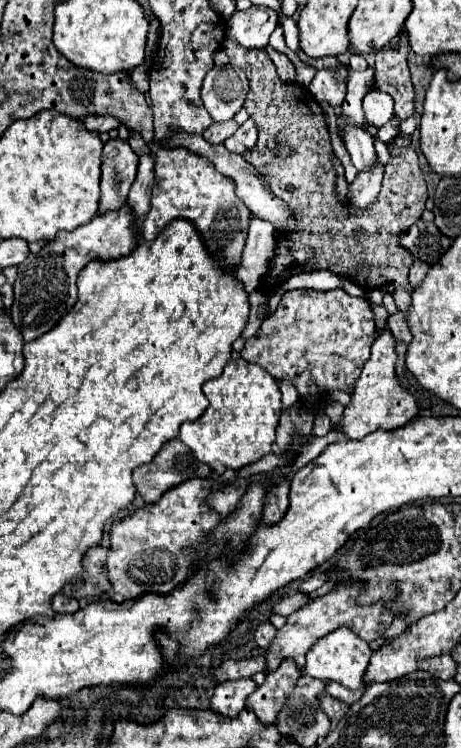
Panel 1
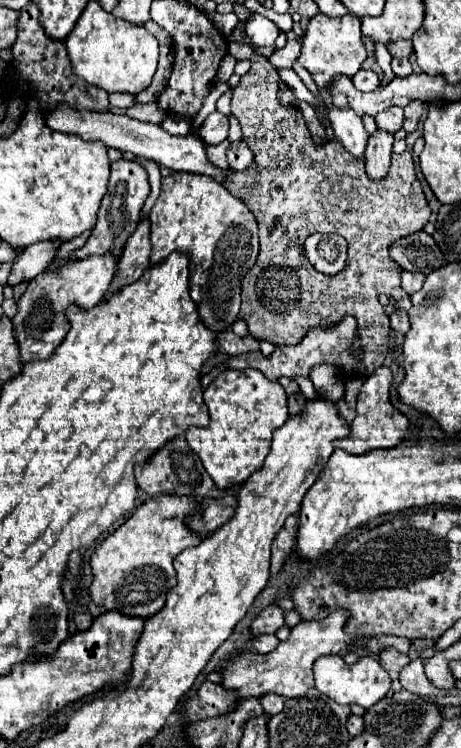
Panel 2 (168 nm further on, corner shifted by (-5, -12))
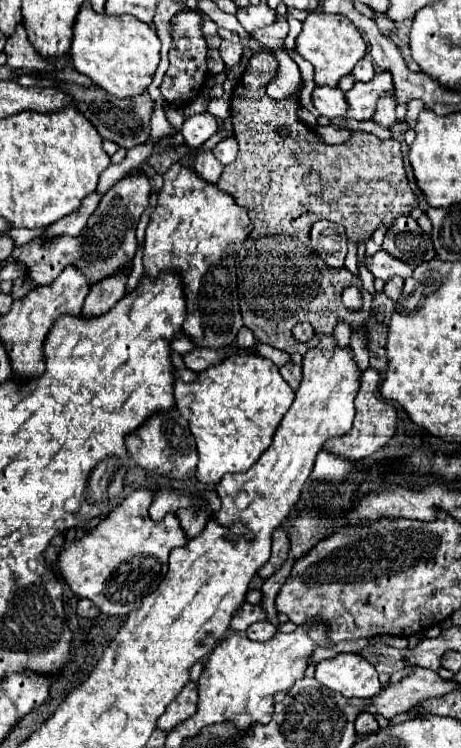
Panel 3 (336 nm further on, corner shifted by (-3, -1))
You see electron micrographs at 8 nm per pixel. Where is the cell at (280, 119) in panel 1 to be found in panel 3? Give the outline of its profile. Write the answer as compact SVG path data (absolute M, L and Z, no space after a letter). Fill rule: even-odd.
M255 53L249 59L249 65L231 97L231 121L235 129L235 139L239 141L239 155L233 161L233 165L223 167L217 187L229 193L237 201L237 205L247 207L249 217L255 225L251 235L245 241L241 261L237 265L241 315L243 315L245 327L251 329L255 339L261 343L267 343L275 349L283 349L293 355L295 353L305 355L309 349L317 347L317 341L321 337L331 337L339 321L349 323L351 329L361 329L365 339L369 341L367 323L373 315L373 307L371 307L373 295L363 289L363 283L357 275L353 275L345 267L333 269L333 267L327 267L323 261L313 259L313 251L309 245L311 225L319 219L335 221L349 231L349 239L355 245L367 243L381 223L391 225L397 217L409 215L417 207L417 197L405 175L399 141L395 139L383 141L373 133L351 131L351 137L345 143L327 147L297 117L297 107L299 107L297 101L273 101L271 97L267 97L265 85L271 81L277 67L279 67L277 59L271 53ZM279 127L287 127L289 135L283 137L279 133ZM349 285L357 287L363 293L363 307L355 313L345 309L345 305L341 303L341 293ZM301 321L311 323L315 329L315 337L307 343L299 343L291 335L291 329Z

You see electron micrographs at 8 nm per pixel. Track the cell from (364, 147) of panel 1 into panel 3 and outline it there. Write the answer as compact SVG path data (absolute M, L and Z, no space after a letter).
M315 87L311 97L313 97L315 109L329 119L345 117L345 113L349 111L345 95L339 87Z

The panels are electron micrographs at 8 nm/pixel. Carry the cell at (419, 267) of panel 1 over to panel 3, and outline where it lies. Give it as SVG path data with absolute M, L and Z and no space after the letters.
M383 249L377 251L369 261L363 259L363 263L369 267L369 271L375 275L375 277L381 277L381 279L389 279L389 277L411 277L413 269L409 265L405 265L403 261L397 261L395 257L391 257L389 253L385 253Z

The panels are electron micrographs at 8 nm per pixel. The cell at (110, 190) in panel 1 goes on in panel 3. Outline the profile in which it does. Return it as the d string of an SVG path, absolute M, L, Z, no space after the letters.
M133 169L101 197L99 207L89 217L85 229L77 237L57 237L49 243L37 237L27 245L13 249L13 259L23 261L27 265L29 277L37 285L49 285L67 265L77 265L91 283L101 281L113 275L117 269L131 265L137 249L135 229L141 213L149 205L149 191L151 191L151 185L147 175L137 173L137 169Z

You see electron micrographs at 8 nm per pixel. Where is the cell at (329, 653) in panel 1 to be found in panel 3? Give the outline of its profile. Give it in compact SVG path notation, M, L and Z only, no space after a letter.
M339 653L333 659L325 659L325 661L317 663L315 679L321 685L341 693L343 697L373 697L373 695L377 695L381 691L379 673L373 669L373 665L369 665L369 661L365 661L357 653Z

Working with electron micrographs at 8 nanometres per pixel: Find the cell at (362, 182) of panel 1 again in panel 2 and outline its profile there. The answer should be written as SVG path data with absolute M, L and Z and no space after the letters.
M375 130L369 136L369 144L365 150L365 168L367 174L375 180L385 178L387 168L389 168L389 160L391 160L391 148L393 148L393 134L387 130Z

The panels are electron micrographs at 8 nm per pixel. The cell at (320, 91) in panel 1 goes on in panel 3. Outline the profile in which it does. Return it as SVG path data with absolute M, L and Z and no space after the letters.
M383 71L383 73L377 73L371 81L367 83L355 83L353 89L349 89L345 93L345 99L349 103L349 111L347 111L347 117L351 119L357 119L357 121L365 121L365 119L371 119L373 117L373 111L375 111L375 105L377 101L393 91L395 85L393 85L393 77L389 71Z

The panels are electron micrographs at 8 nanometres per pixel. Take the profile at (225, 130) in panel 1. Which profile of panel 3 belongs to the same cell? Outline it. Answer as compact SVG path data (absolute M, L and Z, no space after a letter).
M199 149L193 169L199 173L199 177L205 177L205 181L215 183L223 171L223 165L217 161L211 149Z

